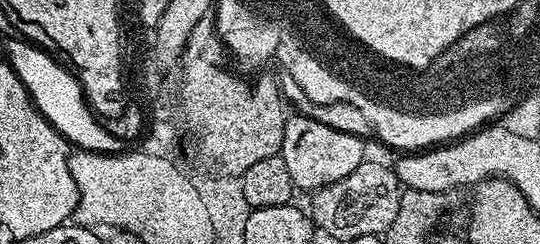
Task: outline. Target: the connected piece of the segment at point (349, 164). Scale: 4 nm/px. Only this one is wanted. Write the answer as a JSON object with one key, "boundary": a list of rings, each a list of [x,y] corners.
{"boundary":[[[296,112],[293,118],[292,115],[285,117],[279,156],[286,160],[286,169],[290,172],[290,180],[294,180],[297,191],[315,192],[348,177],[350,172],[365,162],[364,141],[361,135],[338,132],[338,128],[330,128],[309,118],[307,113]]]}

